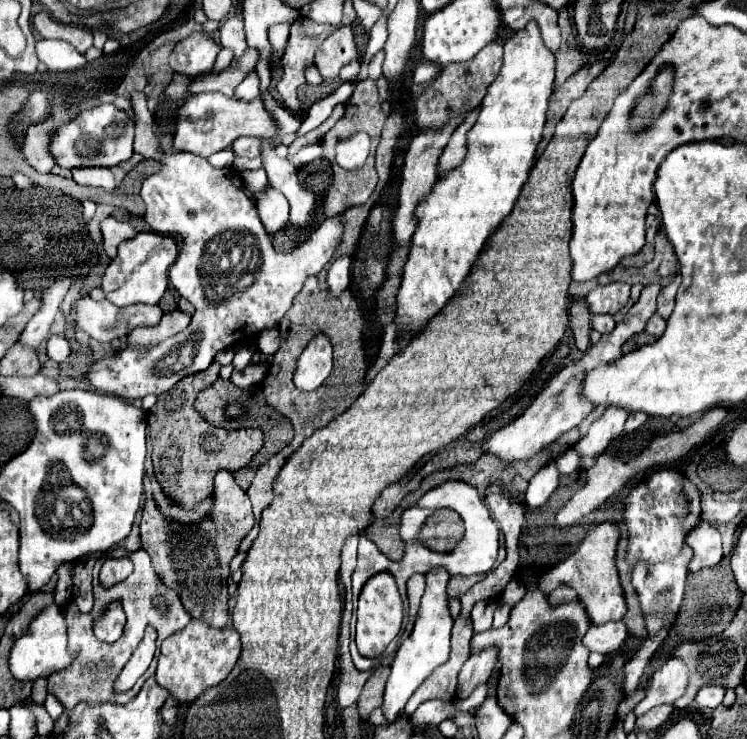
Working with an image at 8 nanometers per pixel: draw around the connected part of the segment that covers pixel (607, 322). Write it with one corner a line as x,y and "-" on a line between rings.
595,314
593,316
593,328
601,334
611,332
615,328
615,320
613,320
613,316
607,316
607,314

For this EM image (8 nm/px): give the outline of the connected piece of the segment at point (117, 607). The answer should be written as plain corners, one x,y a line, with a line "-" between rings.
113,600
107,604
107,608
101,612
99,618
95,618
95,636
103,642
115,642
123,634
125,626
125,612
121,606
121,600

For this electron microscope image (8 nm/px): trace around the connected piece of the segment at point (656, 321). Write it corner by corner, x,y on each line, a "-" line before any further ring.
653,314
645,326
645,330
653,336
661,336
665,332
665,320
659,316
659,314

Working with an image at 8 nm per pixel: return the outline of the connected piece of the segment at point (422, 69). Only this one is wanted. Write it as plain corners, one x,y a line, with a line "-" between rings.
421,62
419,68
417,68
417,72
413,74
413,82
417,82
417,84
429,82
433,76
437,76
439,68
441,68
439,64
433,64
433,62

